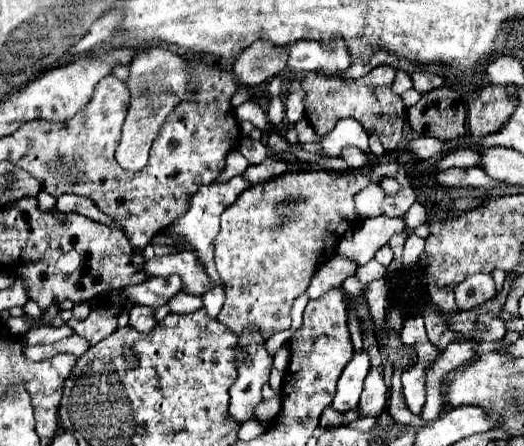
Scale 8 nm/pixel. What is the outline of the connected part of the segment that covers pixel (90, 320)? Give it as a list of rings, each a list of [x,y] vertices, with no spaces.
[[[95,309],[89,313],[89,317],[85,321],[77,321],[77,319],[69,319],[67,325],[71,325],[71,329],[87,339],[91,345],[99,343],[101,339],[109,337],[115,329],[117,329],[117,313],[113,309]]]

